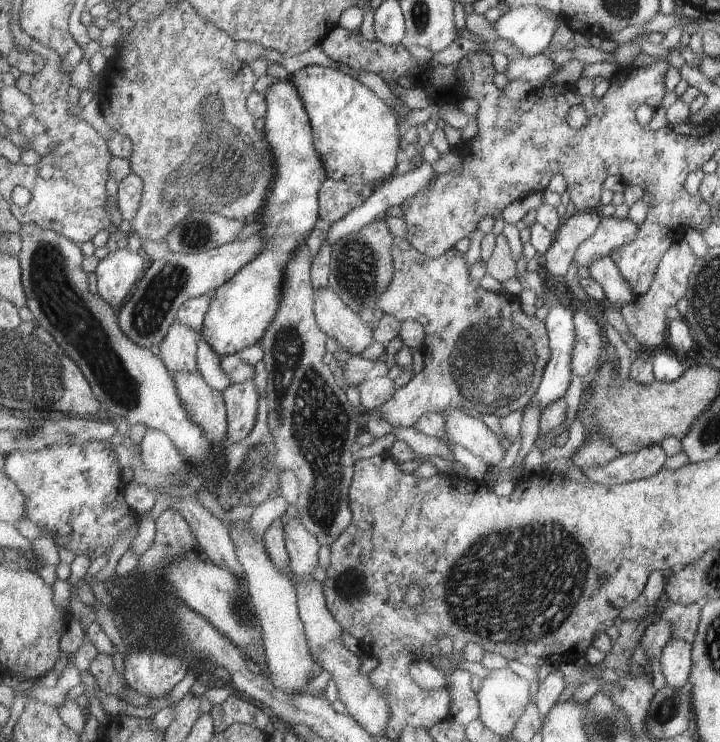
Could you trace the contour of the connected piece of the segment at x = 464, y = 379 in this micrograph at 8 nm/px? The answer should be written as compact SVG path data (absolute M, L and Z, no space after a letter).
M394 236L394 246L392 254L394 258L394 266L396 267L396 274L393 278L392 285L389 286L388 290L385 290L380 301L377 302L376 309L380 309L384 315L395 316L401 320L404 319L415 319L423 324L426 332L426 340L424 343L424 356L425 356L425 368L422 372L415 373L414 377L405 386L396 390L395 396L385 402L383 406L375 408L378 412L379 418L388 422L393 428L403 427L415 427L415 422L423 416L423 414L431 413L450 413L451 410L457 408L464 409L467 412L478 411L481 415L496 415L498 418L508 417L515 411L523 411L525 406L532 402L533 398L536 397L537 390L540 389L541 382L544 378L545 368L547 368L550 361L552 361L552 350L550 348L550 337L548 334L548 328L546 327L544 320L539 320L537 316L529 316L523 312L521 308L520 298L513 296L508 293L495 294L495 292L488 292L483 290L481 286L475 284L469 276L469 265L465 260L465 253L462 254L459 250L449 250L449 253L443 254L440 258L429 258L425 254L421 254L415 246L411 245L411 242L407 238L399 238Z

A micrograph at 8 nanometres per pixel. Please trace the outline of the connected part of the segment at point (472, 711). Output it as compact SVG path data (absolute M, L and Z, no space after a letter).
M459 669L445 675L445 687L451 696L451 710L447 719L456 719L463 725L480 718L482 713L479 696L470 688L471 677L468 671Z

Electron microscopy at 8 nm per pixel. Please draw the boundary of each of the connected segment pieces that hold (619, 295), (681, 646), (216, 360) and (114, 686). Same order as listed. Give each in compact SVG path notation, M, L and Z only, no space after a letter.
M610 256L591 264L589 273L603 288L606 295L605 299L608 302L621 306L635 302L637 296L633 292L633 286L624 278L620 268Z
M673 638L660 656L662 673L671 688L683 688L690 683L693 671L693 646L685 640Z
M201 333L199 336L198 366L205 381L214 389L223 393L232 382L221 366L221 356L213 350L213 346L205 340Z
M99 653L99 656L89 666L89 673L97 678L100 691L107 692L113 698L115 696L119 696L121 700L127 698L128 682L124 678L124 674L115 668L113 656Z

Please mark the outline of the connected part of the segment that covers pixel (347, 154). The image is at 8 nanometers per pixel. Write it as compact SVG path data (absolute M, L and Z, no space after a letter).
M308 66L290 74L289 79L304 99L312 123L317 152L324 160L328 178L352 184L378 185L390 179L403 158L399 117L389 104L358 78L335 68Z

